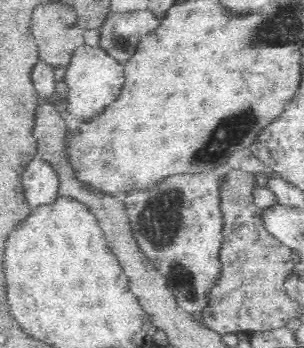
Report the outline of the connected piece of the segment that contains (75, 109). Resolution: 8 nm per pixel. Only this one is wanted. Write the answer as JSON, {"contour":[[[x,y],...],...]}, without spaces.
{"contour":[[[84,43],[76,47],[65,68],[64,80],[67,85],[68,97],[64,111],[67,111],[70,116],[88,121],[118,99],[125,80],[124,66],[99,45],[91,46]]]}

